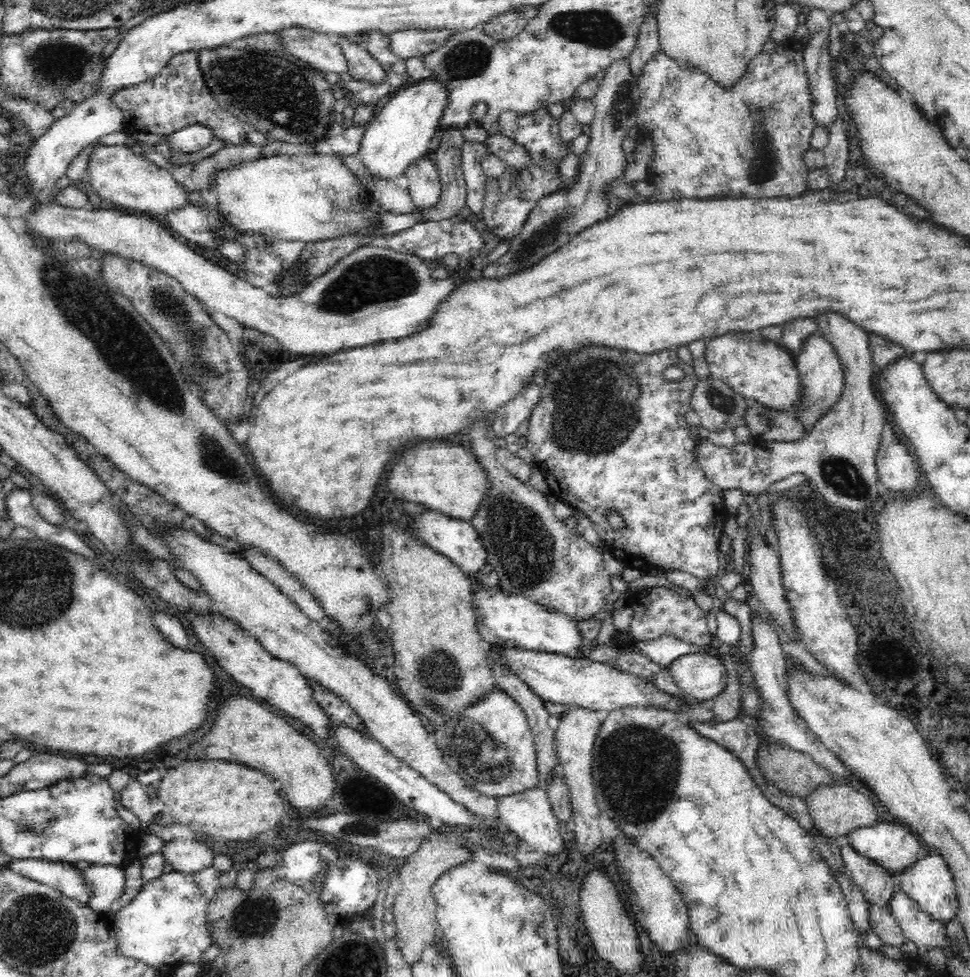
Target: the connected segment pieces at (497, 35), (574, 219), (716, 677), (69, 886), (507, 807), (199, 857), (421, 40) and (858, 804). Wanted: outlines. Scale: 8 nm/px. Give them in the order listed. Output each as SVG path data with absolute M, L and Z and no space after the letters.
M520 6L508 12L496 14L483 24L483 31L493 39L508 39L520 34L531 18L536 16L537 6Z
M622 55L621 58L614 59L604 72L605 76L593 98L595 118L591 122L590 141L586 151L579 156L578 174L571 188L557 190L536 203L522 230L513 238L509 251L481 270L485 280L506 278L540 262L554 250L568 244L578 232L608 217L610 196L602 188L623 177L628 154L624 152L622 143L628 137L628 130L636 126L640 91L637 78L631 73L630 56Z
M709 653L685 654L668 666L678 688L694 700L710 704L726 686L726 667Z
M20 860L11 861L8 866L30 880L51 886L65 897L82 902L82 905L88 902L88 887L84 875L72 863Z
M530 788L516 794L496 798L498 821L502 822L514 835L534 851L541 854L556 855L566 851L560 825L553 815L553 809L544 788Z
M176 840L166 842L161 850L165 862L173 866L174 871L193 873L213 863L217 849L208 843L193 840Z
M453 29L443 30L403 30L391 32L391 51L400 58L423 58L433 50L441 47Z
M836 783L833 786L820 786L804 798L815 828L826 837L836 840L848 834L854 827L872 826L878 822L879 806L870 795L862 795L847 784Z

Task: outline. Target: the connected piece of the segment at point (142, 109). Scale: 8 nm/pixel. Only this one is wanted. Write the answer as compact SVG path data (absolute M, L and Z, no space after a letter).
M186 51L172 57L152 80L120 90L111 98L111 103L123 112L125 126L132 131L167 136L186 126L204 125L212 131L213 138L221 138L226 145L247 142L248 126L218 105L216 98L209 93L201 76L197 51Z

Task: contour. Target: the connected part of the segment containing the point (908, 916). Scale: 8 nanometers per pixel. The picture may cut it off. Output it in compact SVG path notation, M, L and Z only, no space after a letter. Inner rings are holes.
M900 885L891 896L889 912L898 921L905 938L915 942L919 957L927 948L944 946L944 950L948 950L945 924L936 922L928 914L922 913L916 904L901 892Z

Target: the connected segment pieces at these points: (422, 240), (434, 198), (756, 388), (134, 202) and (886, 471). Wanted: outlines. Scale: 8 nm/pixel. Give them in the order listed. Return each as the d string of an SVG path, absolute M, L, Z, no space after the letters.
M444 219L440 221L422 221L387 237L378 237L371 242L377 247L388 247L409 255L424 259L430 264L442 263L448 256L466 258L471 261L482 252L483 240L480 232L466 220Z
M427 154L410 164L404 172L408 177L408 190L419 207L432 208L440 202L442 183L433 156Z
M755 330L717 335L706 340L705 347L710 376L766 408L793 414L793 402L799 397L799 380L795 358L784 346L767 341L759 330Z
M99 145L90 156L90 184L102 196L102 200L120 204L124 208L140 210L145 215L163 217L176 207L188 205L188 195L183 184L180 184L172 173L164 167L152 163L144 155L136 155L130 146Z
M882 440L882 444L878 444L876 470L880 487L895 491L896 494L916 490L918 486L919 463L910 450L906 450L906 446L898 444L896 440Z

